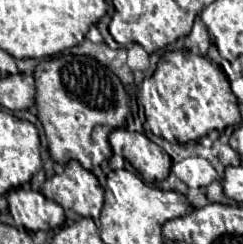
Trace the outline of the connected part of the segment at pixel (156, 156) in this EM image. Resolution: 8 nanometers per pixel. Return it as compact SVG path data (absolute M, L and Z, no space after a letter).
M116 128L109 134L113 154L123 156L147 182L167 178L171 170L171 158L161 146L153 144L144 133Z

